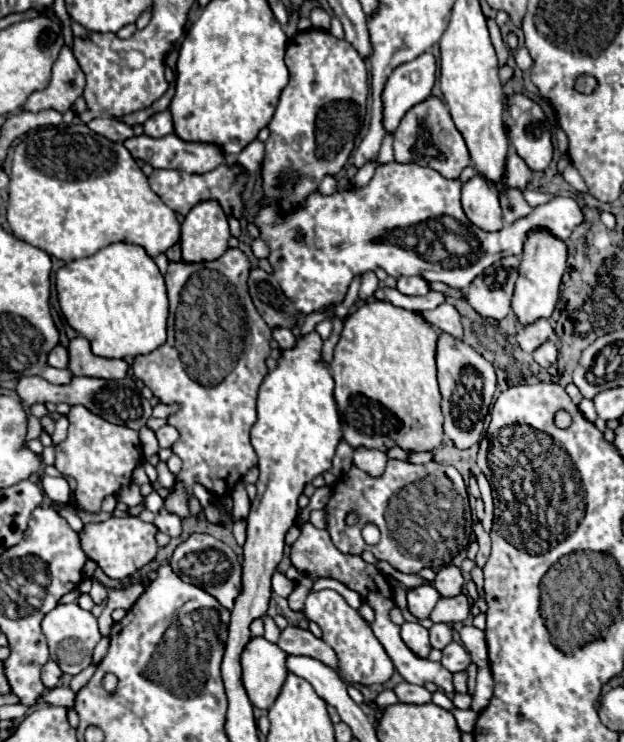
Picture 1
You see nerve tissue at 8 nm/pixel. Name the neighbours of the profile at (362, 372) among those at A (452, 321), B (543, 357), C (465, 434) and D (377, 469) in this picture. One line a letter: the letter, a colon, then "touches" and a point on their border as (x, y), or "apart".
A: touches (429, 322)
B: apart
C: touches (438, 386)
D: touches (371, 448)

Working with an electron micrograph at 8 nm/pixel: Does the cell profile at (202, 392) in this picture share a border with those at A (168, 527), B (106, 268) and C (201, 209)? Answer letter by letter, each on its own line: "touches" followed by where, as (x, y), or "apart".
A: touches (172, 512)
B: touches (152, 350)
C: touches (205, 260)

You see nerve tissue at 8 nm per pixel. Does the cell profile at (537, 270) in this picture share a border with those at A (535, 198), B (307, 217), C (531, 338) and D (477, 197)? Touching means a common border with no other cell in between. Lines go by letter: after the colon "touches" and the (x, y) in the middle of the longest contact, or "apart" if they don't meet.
A: apart
B: touches (546, 231)
C: touches (533, 321)
D: apart

